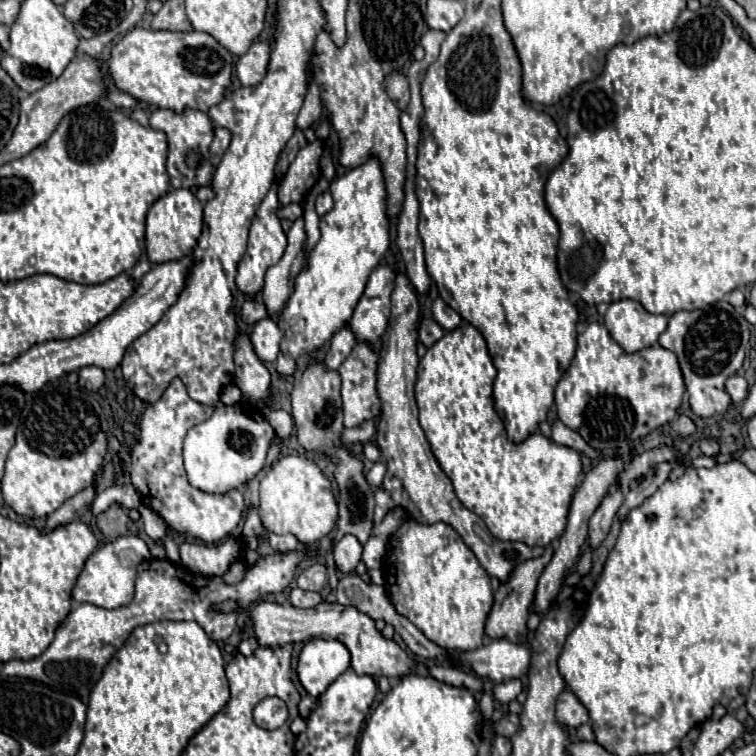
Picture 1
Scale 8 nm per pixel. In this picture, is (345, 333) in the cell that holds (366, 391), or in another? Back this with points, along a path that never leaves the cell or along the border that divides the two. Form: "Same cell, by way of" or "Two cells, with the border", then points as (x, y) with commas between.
Two cells, with the border (338, 370), (358, 342)

